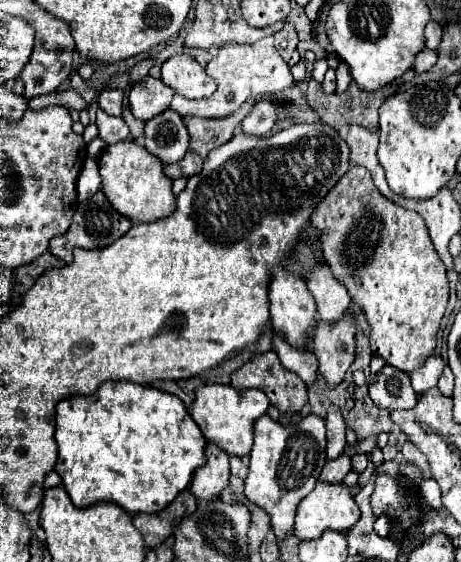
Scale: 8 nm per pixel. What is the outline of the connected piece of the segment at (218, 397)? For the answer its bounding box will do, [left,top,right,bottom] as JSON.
[191,384,269,456]

